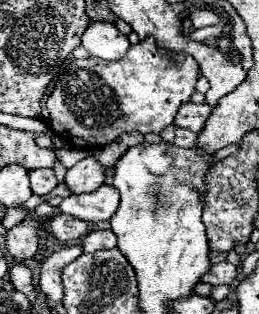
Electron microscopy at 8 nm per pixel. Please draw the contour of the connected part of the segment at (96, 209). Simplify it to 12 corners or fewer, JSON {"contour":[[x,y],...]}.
{"contour":[[103,184],[65,198],[59,210],[87,222],[109,220],[119,192]]}

